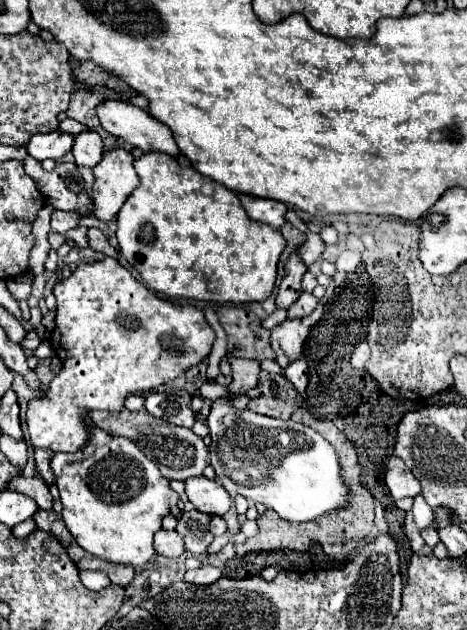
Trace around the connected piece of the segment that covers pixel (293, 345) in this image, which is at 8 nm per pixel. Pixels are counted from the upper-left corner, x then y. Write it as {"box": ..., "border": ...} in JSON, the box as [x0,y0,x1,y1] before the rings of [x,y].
{"box":[271,305,323,367],"border":[[[319,305],[313,311],[313,317],[303,319],[285,319],[271,331],[271,347],[277,353],[277,363],[287,367],[291,361],[299,359],[303,353],[303,343],[309,335],[309,329],[321,319],[323,307]]]}

